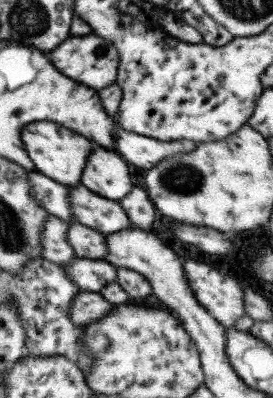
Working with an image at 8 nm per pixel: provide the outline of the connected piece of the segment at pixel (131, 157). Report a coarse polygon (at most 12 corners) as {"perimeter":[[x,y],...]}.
{"perimeter":[[116,127],[112,150],[149,170],[191,152],[192,140],[155,140]]}

